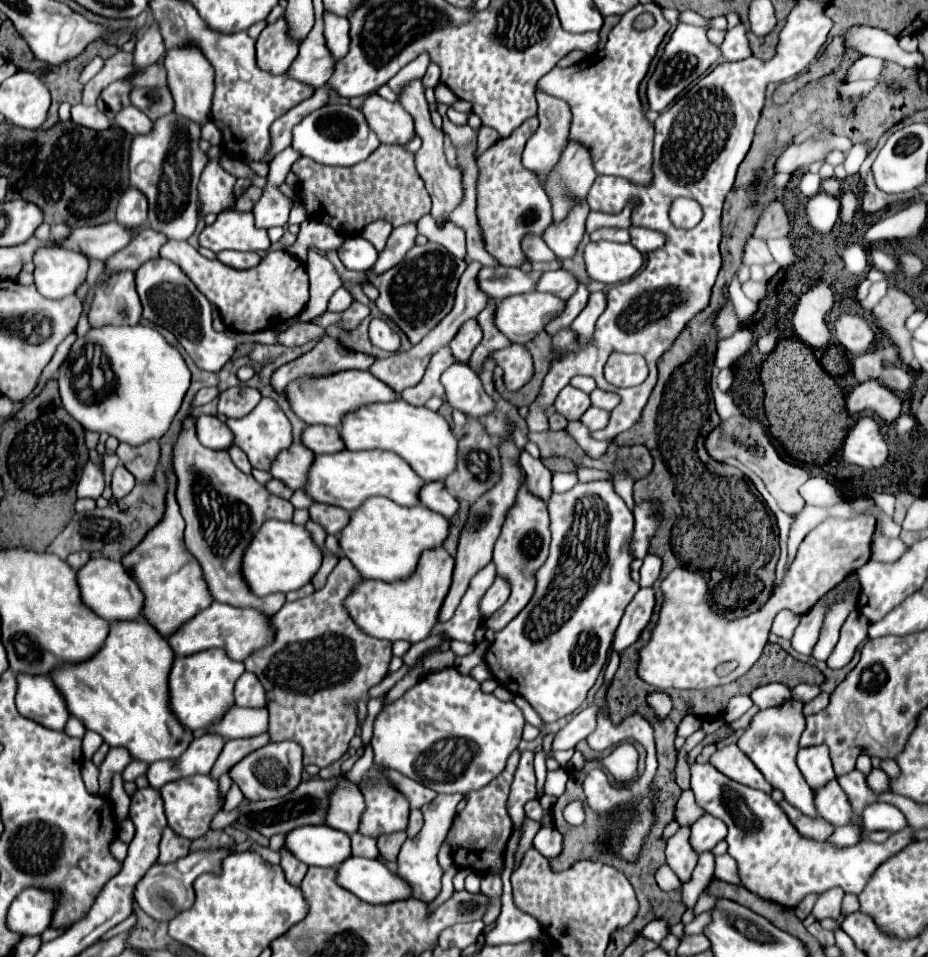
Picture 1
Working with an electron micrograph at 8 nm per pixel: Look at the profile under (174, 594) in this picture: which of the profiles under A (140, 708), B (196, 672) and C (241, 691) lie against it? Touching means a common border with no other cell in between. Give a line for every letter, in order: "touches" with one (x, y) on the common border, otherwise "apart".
A: touches (153, 627)
B: apart
C: apart

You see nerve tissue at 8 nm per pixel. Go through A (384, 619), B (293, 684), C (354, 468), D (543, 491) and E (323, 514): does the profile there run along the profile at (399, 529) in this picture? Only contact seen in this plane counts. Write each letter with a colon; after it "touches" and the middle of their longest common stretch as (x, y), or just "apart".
A: touches (408, 575)
B: touches (353, 565)
C: touches (384, 497)
D: apart
E: touches (345, 524)

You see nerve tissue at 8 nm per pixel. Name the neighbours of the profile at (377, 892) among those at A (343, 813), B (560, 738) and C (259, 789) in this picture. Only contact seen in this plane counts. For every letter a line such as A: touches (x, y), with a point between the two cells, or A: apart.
A: apart
B: apart
C: apart

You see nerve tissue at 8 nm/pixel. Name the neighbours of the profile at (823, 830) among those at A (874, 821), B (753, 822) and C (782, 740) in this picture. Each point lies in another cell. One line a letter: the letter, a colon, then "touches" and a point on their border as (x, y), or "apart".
A: apart
B: touches (796, 827)
C: touches (799, 810)

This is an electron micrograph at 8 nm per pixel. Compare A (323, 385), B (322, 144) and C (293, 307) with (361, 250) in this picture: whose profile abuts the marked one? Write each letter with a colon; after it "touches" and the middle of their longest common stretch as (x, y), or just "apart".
A: apart
B: apart
C: apart

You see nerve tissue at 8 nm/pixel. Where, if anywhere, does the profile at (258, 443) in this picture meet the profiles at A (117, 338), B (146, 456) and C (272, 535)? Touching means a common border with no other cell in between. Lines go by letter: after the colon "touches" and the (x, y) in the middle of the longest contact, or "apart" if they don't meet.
A: apart
B: apart
C: apart

